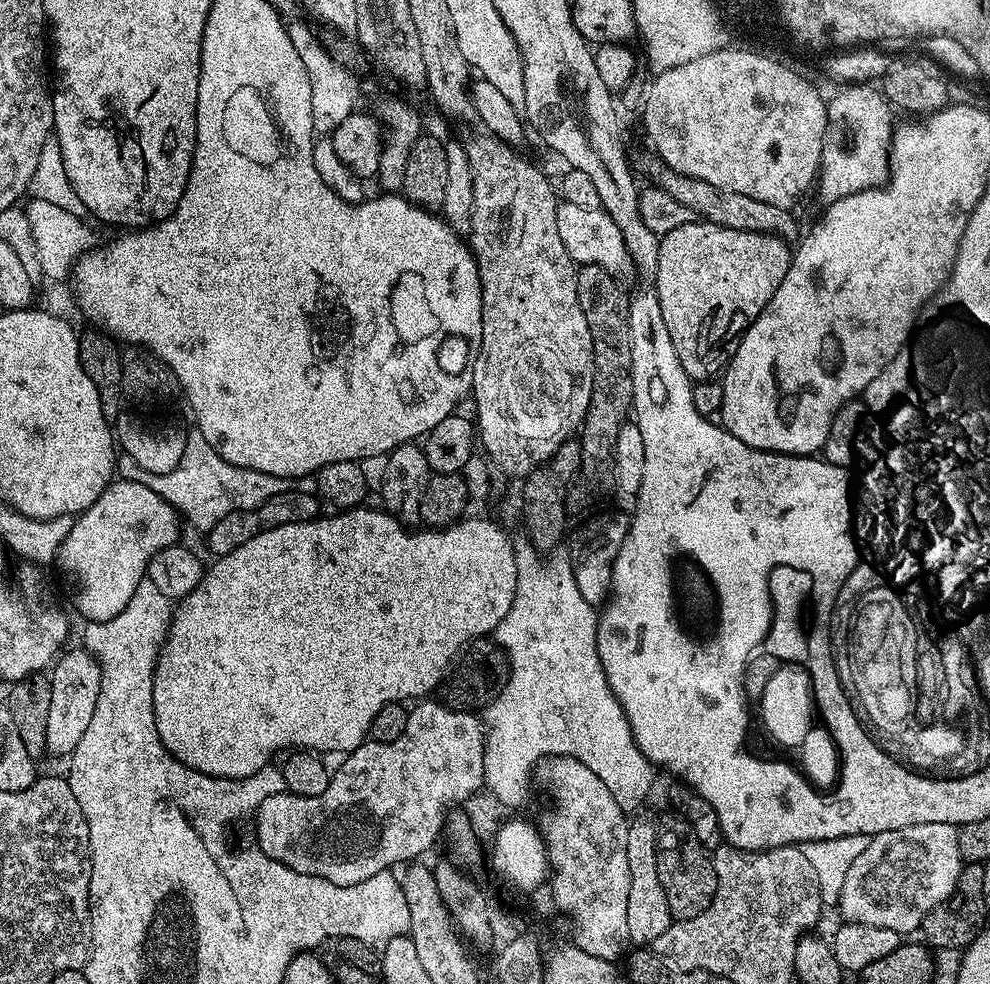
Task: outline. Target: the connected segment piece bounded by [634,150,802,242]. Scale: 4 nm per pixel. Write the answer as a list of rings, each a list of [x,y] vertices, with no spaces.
[[[645,150],[640,157],[635,157],[634,168],[641,177],[648,179],[655,187],[666,190],[670,198],[682,202],[682,206],[694,210],[694,214],[701,220],[709,220],[712,224],[726,226],[730,230],[750,230],[751,232],[765,232],[783,240],[792,242],[801,235],[802,228],[796,225],[796,220],[789,209],[770,206],[770,202],[762,202],[758,198],[746,198],[746,194],[729,192],[726,188],[710,186],[710,182],[702,182],[700,178],[684,176],[681,172],[670,170],[659,156]]]

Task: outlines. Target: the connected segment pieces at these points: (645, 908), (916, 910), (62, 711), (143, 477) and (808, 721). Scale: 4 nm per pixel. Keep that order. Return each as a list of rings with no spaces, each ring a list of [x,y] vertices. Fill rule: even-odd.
[[[637,815],[629,823],[626,834],[626,858],[630,861],[630,899],[626,901],[626,926],[630,926],[630,941],[636,946],[651,946],[674,922],[670,906],[666,906],[666,890],[658,878],[657,821],[648,816]]]
[[[926,822],[918,826],[906,826],[902,830],[886,830],[879,832],[877,836],[871,837],[866,846],[866,850],[862,850],[862,854],[858,854],[858,858],[854,858],[854,863],[850,866],[850,871],[846,874],[846,882],[842,882],[842,894],[838,911],[844,915],[843,919],[849,924],[865,924],[866,926],[886,926],[886,930],[894,930],[901,934],[912,932],[923,925],[926,914],[930,914],[930,910],[934,910],[934,906],[938,906],[948,897],[954,890],[954,886],[960,877],[962,861],[960,851],[958,850],[958,827],[955,824],[947,824],[946,822]]]
[[[83,647],[70,648],[50,668],[50,715],[46,718],[46,752],[49,757],[71,757],[74,746],[78,746],[82,739],[82,733],[90,727],[94,702],[98,702],[100,667],[96,657]]]
[[[199,430],[187,433],[186,450],[182,454],[182,462],[174,470],[161,476],[142,470],[134,462],[134,458],[121,455],[118,460],[118,472],[125,480],[137,480],[154,490],[154,493],[166,499],[178,512],[201,532],[212,529],[218,521],[238,510],[254,509],[265,504],[270,498],[283,492],[297,491],[295,479],[282,476],[271,476],[258,470],[250,470],[242,466],[234,466],[226,462],[216,453],[214,446],[202,438]]]
[[[807,663],[780,664],[775,669],[784,680],[774,683],[770,678],[764,680],[764,689],[760,692],[760,701],[755,701],[754,712],[764,720],[764,730],[755,738],[745,741],[744,756],[758,756],[760,760],[770,762],[770,758],[778,756],[778,760],[784,760],[790,752],[792,754],[804,754],[804,746],[808,736],[816,732],[824,732],[831,729],[829,718],[825,715],[825,709],[820,703],[816,681],[812,677],[804,680],[808,673]]]

